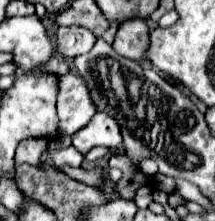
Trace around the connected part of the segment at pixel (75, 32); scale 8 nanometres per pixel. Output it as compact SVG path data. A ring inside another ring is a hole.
M60 26L56 32L56 50L64 58L76 58L88 54L96 42L96 36L82 26Z

